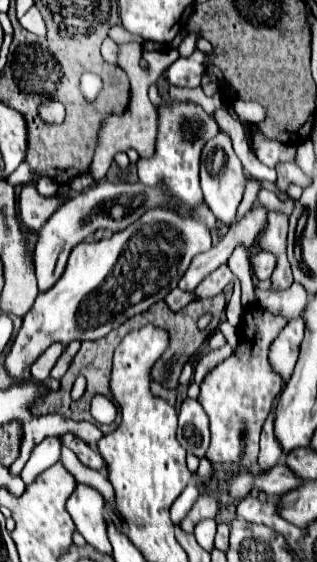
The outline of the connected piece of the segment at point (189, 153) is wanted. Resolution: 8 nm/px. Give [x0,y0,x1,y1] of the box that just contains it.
[139,78,221,216]

